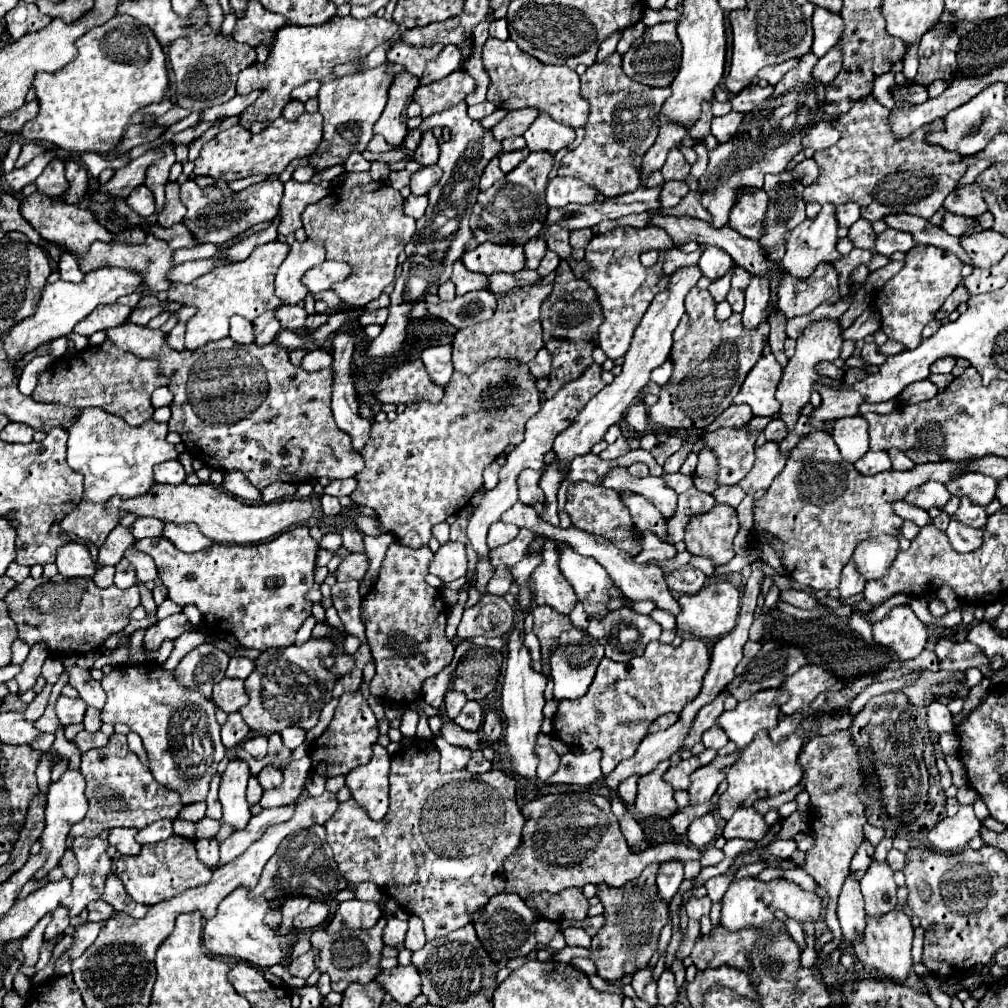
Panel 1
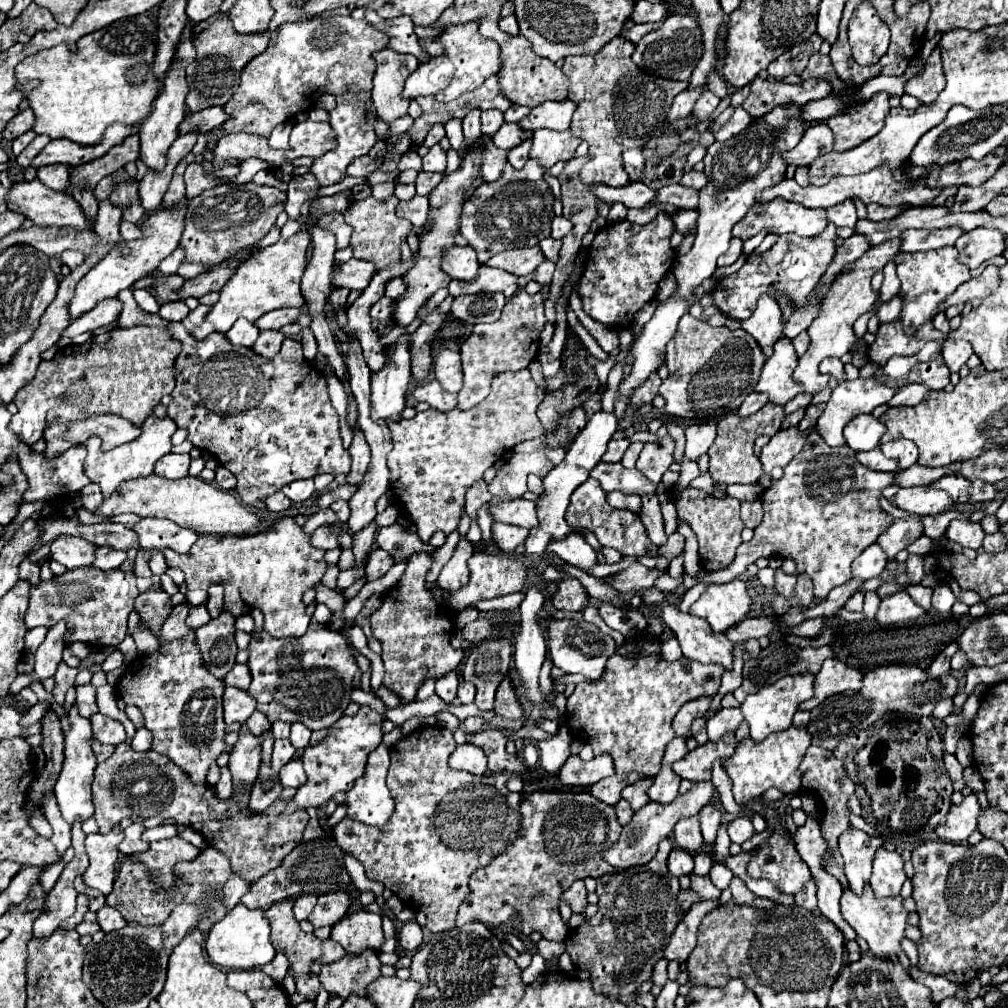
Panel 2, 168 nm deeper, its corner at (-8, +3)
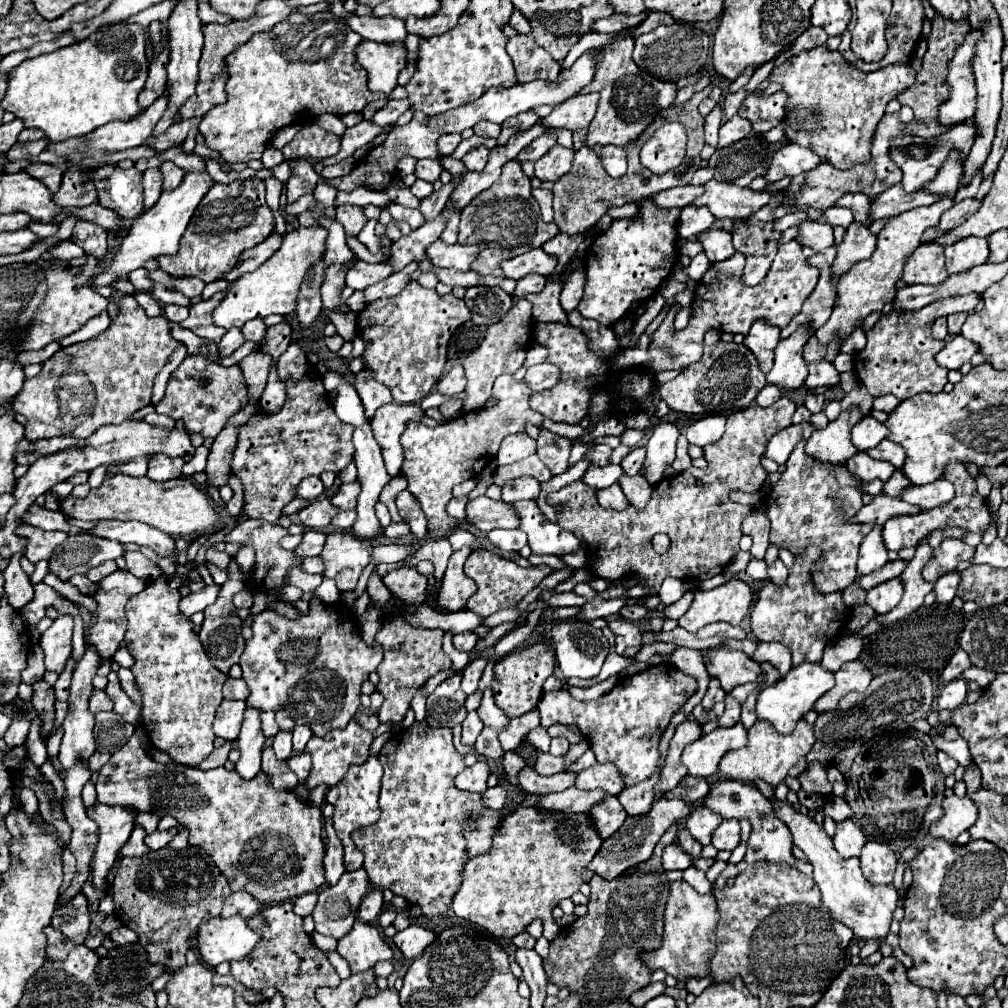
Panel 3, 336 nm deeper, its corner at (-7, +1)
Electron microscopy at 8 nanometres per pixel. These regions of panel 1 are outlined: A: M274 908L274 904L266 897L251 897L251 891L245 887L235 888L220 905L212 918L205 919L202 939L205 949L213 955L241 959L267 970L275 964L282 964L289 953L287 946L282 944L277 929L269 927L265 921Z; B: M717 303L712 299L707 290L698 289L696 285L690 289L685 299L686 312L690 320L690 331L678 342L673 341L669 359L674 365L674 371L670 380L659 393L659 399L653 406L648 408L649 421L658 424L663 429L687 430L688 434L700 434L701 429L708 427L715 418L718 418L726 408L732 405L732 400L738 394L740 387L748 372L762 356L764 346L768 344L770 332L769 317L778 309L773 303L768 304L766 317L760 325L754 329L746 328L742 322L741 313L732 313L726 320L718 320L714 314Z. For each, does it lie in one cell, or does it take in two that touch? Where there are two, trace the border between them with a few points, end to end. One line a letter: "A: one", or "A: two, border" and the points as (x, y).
A: one
B: one

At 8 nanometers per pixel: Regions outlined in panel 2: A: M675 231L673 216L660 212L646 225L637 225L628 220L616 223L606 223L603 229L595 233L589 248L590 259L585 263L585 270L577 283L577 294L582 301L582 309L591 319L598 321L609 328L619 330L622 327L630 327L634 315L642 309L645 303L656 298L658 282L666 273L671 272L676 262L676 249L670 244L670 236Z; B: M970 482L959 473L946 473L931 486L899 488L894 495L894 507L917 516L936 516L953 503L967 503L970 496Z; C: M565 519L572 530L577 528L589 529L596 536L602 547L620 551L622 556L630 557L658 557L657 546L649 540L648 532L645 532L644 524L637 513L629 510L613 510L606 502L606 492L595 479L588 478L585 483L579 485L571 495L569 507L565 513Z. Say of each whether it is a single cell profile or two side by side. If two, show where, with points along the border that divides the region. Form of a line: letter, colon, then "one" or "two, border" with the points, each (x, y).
A: one
B: two, border (930, 486), (942, 489), (953, 502)
C: one

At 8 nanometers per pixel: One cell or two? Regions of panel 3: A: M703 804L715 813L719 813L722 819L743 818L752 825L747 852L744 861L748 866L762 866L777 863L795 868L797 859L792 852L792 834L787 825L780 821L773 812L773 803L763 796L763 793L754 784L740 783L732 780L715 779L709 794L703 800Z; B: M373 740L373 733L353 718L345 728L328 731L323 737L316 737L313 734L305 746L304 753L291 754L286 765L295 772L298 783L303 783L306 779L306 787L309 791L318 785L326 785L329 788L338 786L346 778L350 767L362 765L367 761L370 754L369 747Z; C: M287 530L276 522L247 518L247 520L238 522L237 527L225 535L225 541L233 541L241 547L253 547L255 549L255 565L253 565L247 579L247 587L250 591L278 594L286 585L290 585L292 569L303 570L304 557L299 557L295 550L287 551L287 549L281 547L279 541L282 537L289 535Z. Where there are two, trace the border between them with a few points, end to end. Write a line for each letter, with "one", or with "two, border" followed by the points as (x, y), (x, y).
A: one
B: two, border (304, 752), (310, 756), (311, 760), (306, 780)
C: one

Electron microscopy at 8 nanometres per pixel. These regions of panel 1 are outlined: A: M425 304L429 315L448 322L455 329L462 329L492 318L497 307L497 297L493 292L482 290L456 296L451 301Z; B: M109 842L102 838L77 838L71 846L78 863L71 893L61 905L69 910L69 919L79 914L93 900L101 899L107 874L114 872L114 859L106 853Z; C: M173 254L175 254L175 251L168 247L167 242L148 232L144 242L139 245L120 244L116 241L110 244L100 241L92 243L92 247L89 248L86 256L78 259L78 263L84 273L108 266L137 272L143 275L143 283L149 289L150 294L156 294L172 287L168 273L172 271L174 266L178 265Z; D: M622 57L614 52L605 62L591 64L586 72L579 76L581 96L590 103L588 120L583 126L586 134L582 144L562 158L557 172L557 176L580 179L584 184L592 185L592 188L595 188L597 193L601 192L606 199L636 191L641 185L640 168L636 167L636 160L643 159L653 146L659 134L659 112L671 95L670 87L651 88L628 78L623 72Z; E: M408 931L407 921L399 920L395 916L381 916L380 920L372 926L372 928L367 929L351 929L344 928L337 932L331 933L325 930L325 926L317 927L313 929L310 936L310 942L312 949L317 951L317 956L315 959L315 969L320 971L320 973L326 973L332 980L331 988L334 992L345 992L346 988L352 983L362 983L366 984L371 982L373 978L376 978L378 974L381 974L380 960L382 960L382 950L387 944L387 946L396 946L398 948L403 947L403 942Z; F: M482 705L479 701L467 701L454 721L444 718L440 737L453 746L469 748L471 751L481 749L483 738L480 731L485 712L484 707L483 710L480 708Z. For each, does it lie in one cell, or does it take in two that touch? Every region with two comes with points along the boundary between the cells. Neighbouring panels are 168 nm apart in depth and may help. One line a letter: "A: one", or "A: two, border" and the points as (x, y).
A: one
B: one
C: one
D: one
E: two, border (386, 916), (385, 925), (381, 932), (381, 939), (384, 945)
F: two, border (452, 721), (459, 727), (479, 733)

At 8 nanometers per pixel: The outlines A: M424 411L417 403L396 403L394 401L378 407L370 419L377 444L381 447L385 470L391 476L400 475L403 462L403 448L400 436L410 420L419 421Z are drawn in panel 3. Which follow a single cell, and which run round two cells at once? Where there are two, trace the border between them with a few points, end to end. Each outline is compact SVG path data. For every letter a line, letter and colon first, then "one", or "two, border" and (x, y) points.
A: one

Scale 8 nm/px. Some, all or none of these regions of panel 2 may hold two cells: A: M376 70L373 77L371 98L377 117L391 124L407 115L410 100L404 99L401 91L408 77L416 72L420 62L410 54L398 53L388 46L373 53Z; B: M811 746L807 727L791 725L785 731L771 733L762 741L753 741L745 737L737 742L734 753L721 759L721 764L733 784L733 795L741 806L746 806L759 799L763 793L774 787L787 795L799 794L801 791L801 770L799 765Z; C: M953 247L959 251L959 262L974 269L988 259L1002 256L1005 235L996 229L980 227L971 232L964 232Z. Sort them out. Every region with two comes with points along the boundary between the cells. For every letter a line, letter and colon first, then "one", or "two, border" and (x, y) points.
A: one
B: one
C: one

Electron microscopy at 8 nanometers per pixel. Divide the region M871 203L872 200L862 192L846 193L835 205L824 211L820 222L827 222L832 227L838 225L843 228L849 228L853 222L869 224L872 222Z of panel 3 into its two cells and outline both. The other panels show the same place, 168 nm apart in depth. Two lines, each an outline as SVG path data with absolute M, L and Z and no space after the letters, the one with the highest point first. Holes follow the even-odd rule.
M862 192L846 193L837 201L837 206L847 207L852 211L854 222L869 224L872 222L871 212L872 200Z
M835 204L828 207L824 212L824 215L820 217L820 222L827 222L832 227L836 227L838 225L843 228L849 228L851 223L854 222L852 211L847 209L847 207L841 207Z

